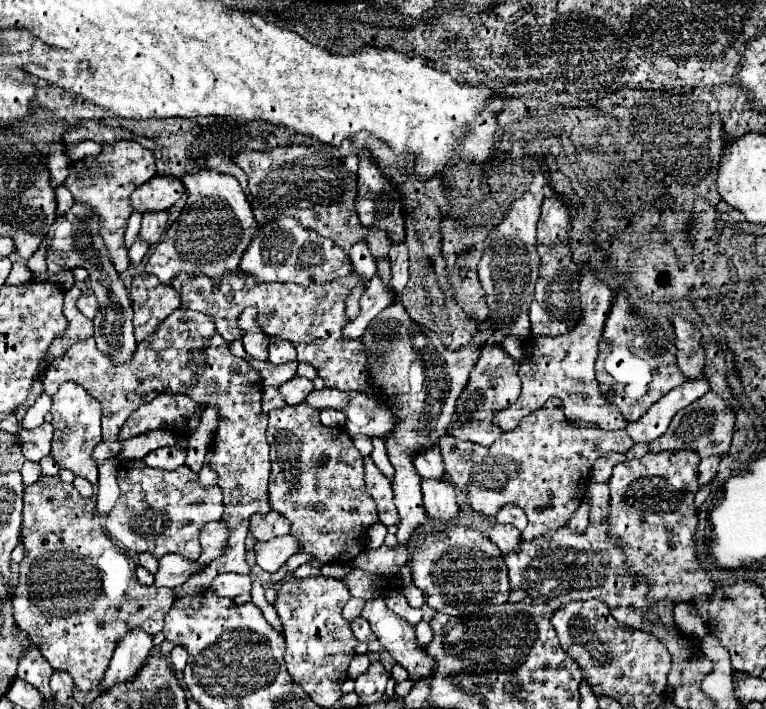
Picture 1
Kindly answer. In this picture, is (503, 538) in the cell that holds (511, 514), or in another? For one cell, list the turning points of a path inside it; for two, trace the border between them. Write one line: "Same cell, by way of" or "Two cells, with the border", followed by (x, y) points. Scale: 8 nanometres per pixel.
Two cells, with the border (495, 523), (508, 523), (514, 525), (516, 528), (518, 528), (518, 530), (521, 530), (522, 532)

